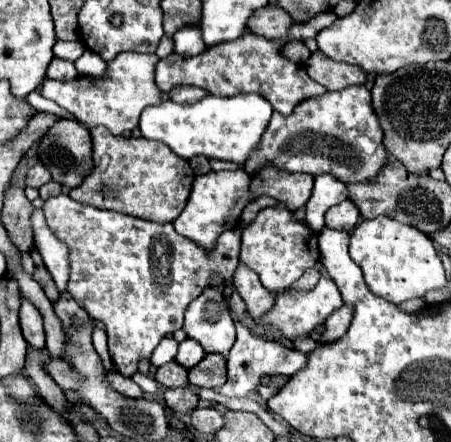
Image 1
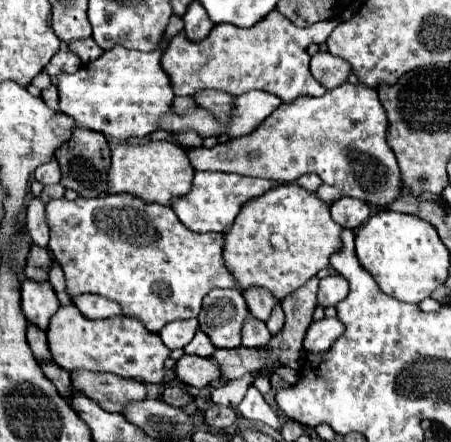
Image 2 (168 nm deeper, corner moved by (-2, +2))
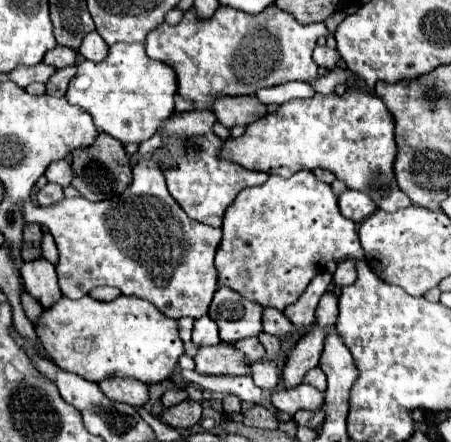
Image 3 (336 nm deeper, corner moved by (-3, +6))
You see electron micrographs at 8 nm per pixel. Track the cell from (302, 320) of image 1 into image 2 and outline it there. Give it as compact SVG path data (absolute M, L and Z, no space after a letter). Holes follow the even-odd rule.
M331 274L319 282L317 304L321 306L335 306L349 294L349 282L341 274Z

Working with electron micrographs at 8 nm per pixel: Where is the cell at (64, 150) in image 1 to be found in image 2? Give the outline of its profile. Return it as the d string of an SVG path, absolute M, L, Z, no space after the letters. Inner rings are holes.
M75 128L73 136L69 142L65 142L57 152L55 158L61 166L61 184L65 188L75 190L83 198L99 198L107 194L109 186L109 166L111 166L111 150L109 142L105 140L103 134L95 130L83 130Z

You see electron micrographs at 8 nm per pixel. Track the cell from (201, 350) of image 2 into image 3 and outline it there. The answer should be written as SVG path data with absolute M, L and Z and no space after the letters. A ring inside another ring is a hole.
M202 316L194 322L194 330L192 330L192 342L196 346L212 346L212 344L218 344L220 338L218 338L218 328L216 324L208 318L208 316Z

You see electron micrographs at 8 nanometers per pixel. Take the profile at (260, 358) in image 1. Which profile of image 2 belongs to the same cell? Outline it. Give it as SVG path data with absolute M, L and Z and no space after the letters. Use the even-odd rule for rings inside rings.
M247 374L239 380L229 380L227 384L223 384L221 388L215 388L211 394L211 400L215 404L223 404L223 406L231 406L237 408L237 404L243 400L243 394L247 392L247 388L253 384L253 378L259 374Z

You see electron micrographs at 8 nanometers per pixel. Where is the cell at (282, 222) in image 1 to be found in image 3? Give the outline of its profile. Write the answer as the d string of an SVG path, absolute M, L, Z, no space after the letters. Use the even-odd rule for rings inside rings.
M308 170L296 172L290 178L270 176L262 186L244 188L236 196L234 204L226 210L222 230L224 236L216 250L218 284L240 292L252 302L278 310L284 310L288 304L294 304L302 296L310 280L316 274L324 272L330 260L342 262L348 258L364 258L356 224L340 214L338 198L332 194L332 188L316 180Z

